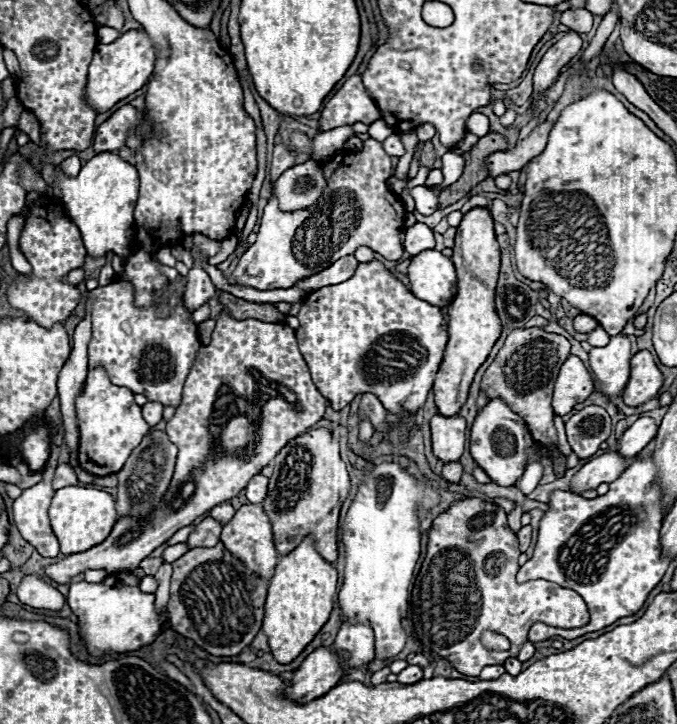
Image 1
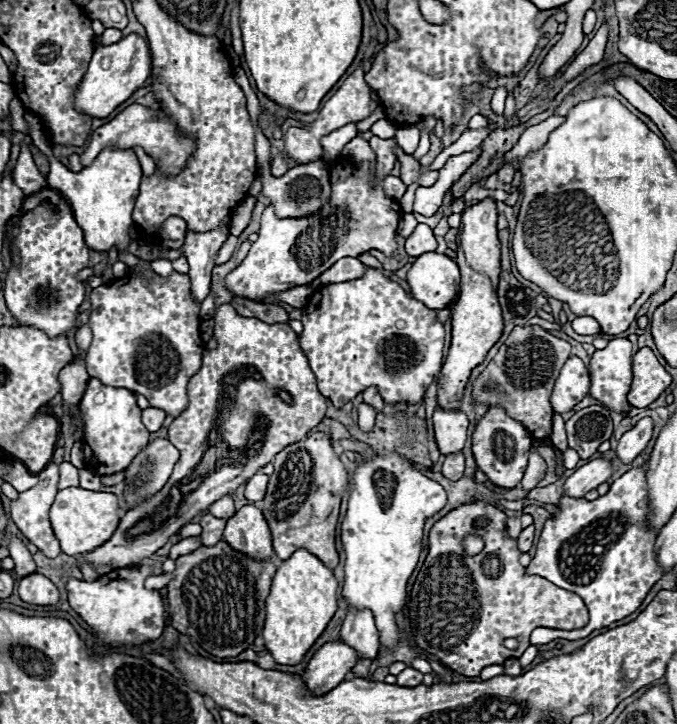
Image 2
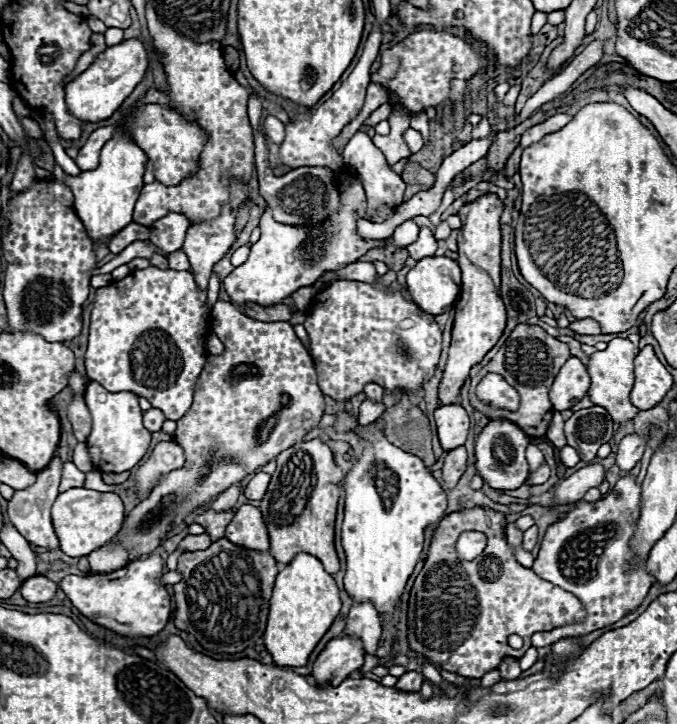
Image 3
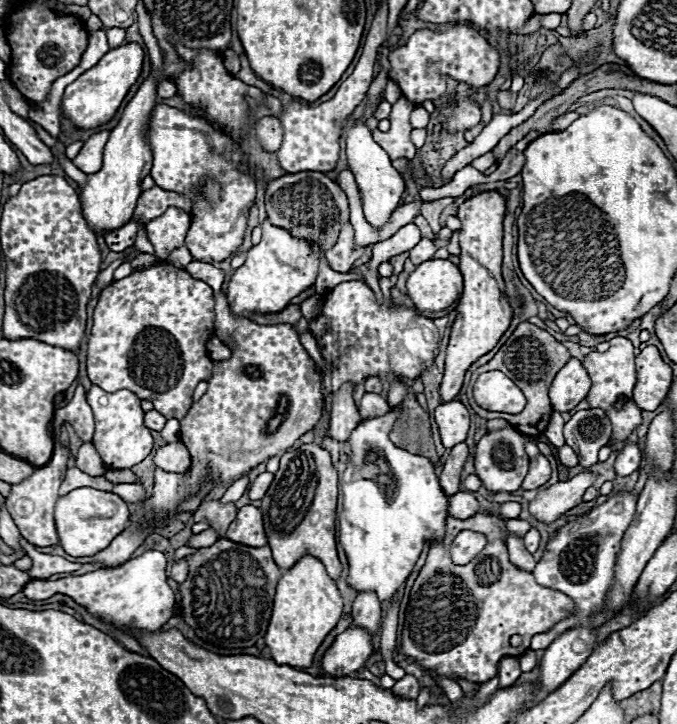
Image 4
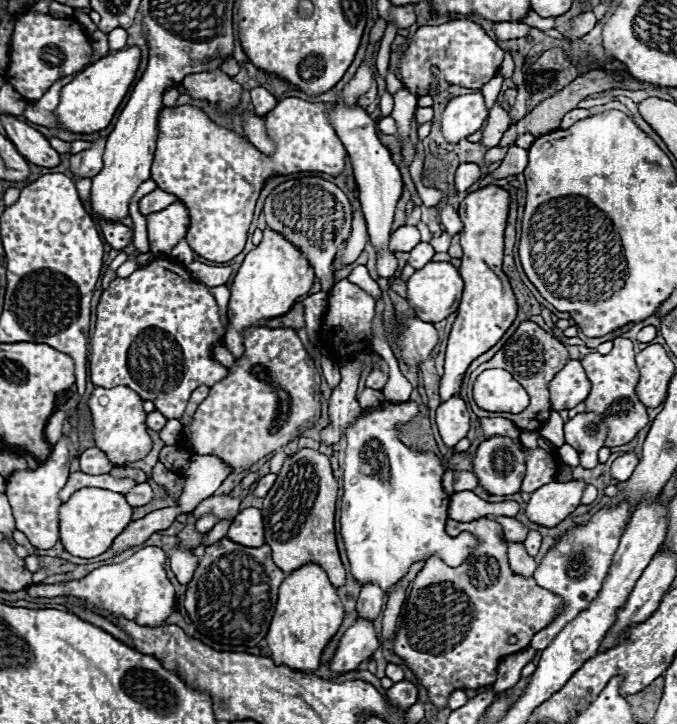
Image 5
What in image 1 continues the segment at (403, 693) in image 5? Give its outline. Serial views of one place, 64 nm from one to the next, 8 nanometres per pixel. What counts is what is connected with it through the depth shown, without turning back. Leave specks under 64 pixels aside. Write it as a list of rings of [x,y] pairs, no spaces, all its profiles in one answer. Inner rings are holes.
[[[406,666],[400,674],[398,674],[398,682],[400,684],[414,684],[414,680],[422,680],[422,668],[420,666]]]

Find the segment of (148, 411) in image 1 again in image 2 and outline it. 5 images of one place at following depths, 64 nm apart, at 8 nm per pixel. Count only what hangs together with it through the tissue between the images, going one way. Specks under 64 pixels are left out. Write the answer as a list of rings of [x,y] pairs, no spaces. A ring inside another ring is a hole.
[[[148,406],[142,410],[142,420],[150,432],[156,432],[162,426],[164,416],[166,416],[166,412],[160,408],[154,408],[154,406]]]

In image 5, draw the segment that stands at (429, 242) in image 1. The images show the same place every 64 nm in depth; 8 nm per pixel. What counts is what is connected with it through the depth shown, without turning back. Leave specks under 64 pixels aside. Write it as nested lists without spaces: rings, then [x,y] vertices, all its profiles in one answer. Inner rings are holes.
[[[420,242],[420,244],[416,244],[416,246],[410,250],[408,264],[418,270],[418,268],[422,268],[422,264],[428,264],[434,254],[436,254],[436,252],[434,252],[434,248],[432,248],[428,242]]]

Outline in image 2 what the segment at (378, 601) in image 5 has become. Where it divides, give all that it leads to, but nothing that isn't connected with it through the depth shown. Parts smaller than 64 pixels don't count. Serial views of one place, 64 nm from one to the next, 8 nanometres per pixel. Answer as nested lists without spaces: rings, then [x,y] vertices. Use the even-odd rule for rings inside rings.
[[[350,610],[340,628],[340,642],[354,648],[358,658],[374,660],[380,648],[378,630],[370,610]]]

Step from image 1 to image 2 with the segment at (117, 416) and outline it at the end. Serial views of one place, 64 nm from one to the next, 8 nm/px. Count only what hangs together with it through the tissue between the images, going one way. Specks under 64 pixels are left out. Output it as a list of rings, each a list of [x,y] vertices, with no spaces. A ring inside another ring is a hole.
[[[90,378],[86,392],[80,400],[80,412],[84,420],[84,464],[90,472],[98,476],[126,470],[130,460],[140,452],[142,444],[146,444],[146,440],[150,438],[150,432],[142,424],[142,410],[136,404],[136,396],[126,388],[112,388],[102,384],[98,378]]]

